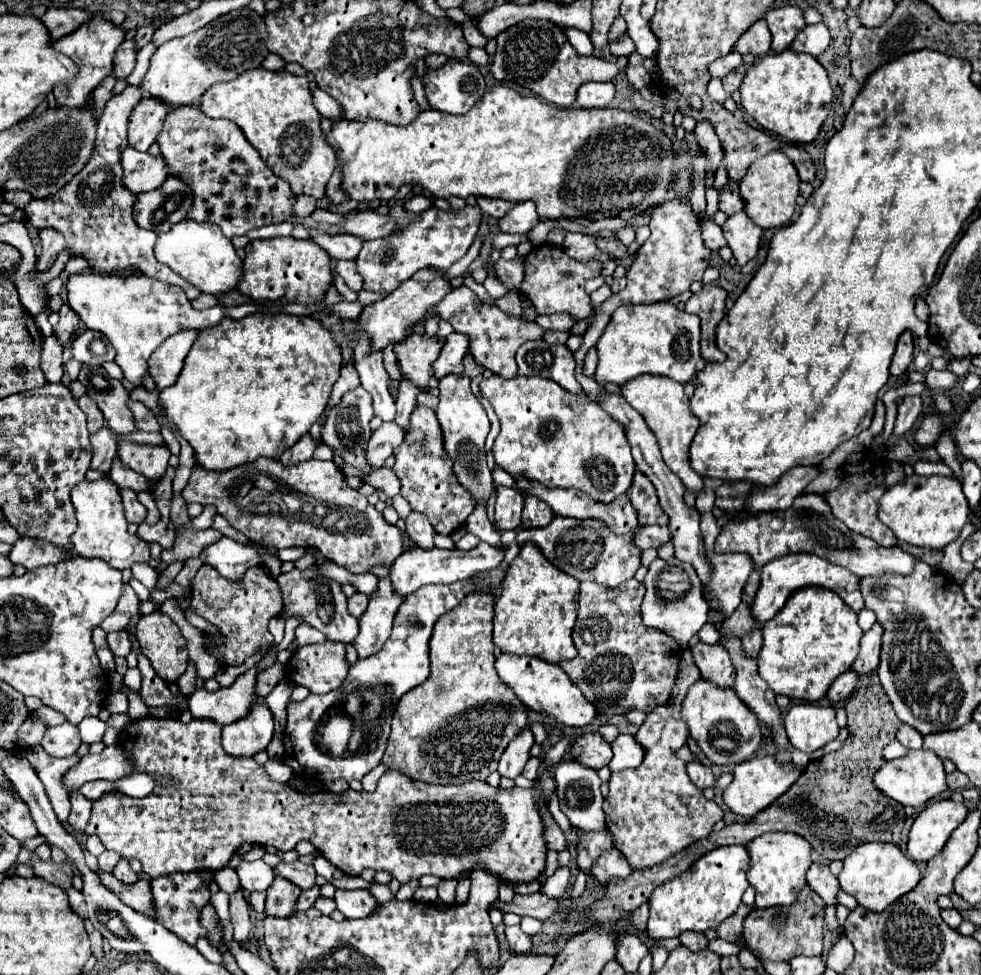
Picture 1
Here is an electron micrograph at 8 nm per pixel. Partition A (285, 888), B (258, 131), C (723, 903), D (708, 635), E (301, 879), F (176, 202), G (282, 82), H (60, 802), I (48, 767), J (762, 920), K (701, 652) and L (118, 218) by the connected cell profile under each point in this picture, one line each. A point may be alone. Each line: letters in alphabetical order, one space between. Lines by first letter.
A
B G
C
D
E
F
H I
J
K
L

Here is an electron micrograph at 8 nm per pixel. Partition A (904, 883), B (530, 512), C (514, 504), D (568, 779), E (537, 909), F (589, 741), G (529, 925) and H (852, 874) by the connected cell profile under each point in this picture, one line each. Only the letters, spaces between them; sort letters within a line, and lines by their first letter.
A H
B
C
D
E
F
G

